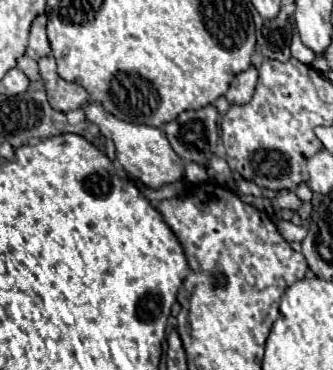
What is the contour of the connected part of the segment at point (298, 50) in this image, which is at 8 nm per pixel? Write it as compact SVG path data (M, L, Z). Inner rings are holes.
M288 18L288 26L290 26L290 30L292 30L292 44L290 44L290 52L292 52L292 56L294 56L296 60L300 60L300 62L304 62L304 64L310 66L310 64L314 62L316 54L314 54L312 50L308 50L308 46L304 46L304 42L300 42L300 36L298 36L296 28L294 28L292 18Z

